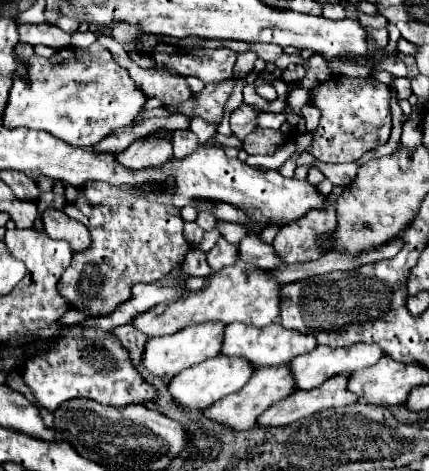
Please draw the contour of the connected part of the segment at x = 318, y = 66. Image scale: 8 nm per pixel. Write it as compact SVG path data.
M315 55L309 59L309 69L306 76L299 81L297 86L291 85L289 91L294 88L302 88L308 91L312 90L318 83L324 82L332 76L328 67L328 62L321 56Z

